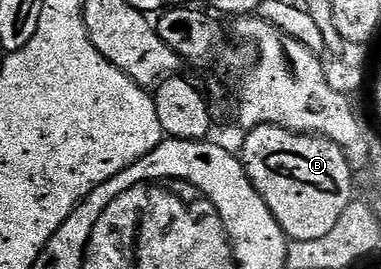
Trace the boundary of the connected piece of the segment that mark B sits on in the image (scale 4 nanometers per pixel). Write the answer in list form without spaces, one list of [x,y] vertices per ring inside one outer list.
[[[265,124],[249,129],[245,133],[246,141],[242,144],[240,159],[246,176],[252,182],[254,190],[264,198],[272,218],[282,227],[287,241],[311,241],[331,233],[332,226],[339,221],[340,214],[355,199],[355,169],[350,167],[344,150],[326,136],[316,136],[309,132],[289,132],[286,128],[277,128],[275,124]]]

